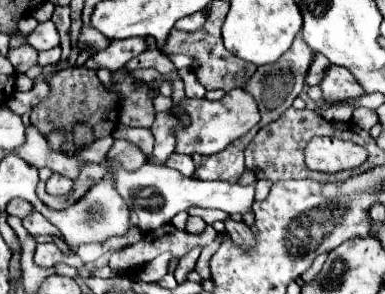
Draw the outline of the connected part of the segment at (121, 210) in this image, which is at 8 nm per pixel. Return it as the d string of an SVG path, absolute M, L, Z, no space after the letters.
M104 177L102 181L98 181L96 185L92 185L84 197L80 197L80 201L72 203L66 209L50 209L46 205L34 205L36 211L40 211L54 227L60 229L60 233L64 235L64 239L78 247L84 243L104 243L110 237L118 237L118 235L126 235L130 229L130 207L128 203L122 199L122 195L116 191L114 181L110 177Z

